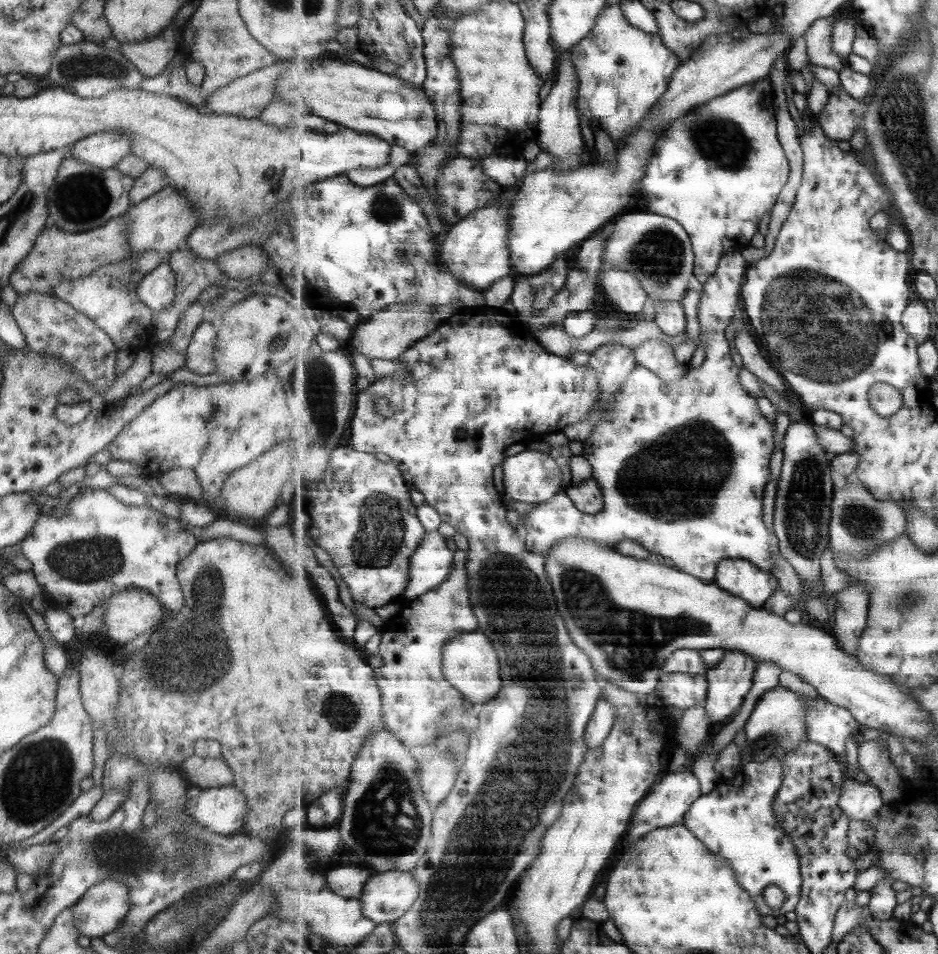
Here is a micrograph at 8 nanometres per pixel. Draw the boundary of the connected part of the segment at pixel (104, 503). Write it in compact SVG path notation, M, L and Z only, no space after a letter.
M79 487L78 493L69 499L68 510L66 510L64 514L60 514L60 516L40 514L40 516L38 516L38 521L33 526L33 531L29 532L21 542L16 544L16 546L18 546L18 551L25 557L25 560L31 563L34 577L40 584L41 589L45 592L44 602L47 608L61 608L61 610L66 610L67 614L73 619L87 615L95 606L99 606L101 602L107 601L112 594L127 588L148 591L157 598L158 602L167 612L177 613L181 611L181 609L183 609L184 596L181 592L178 580L176 579L176 566L181 559L185 558L187 554L193 550L193 547L197 543L198 541L195 539L195 535L185 531L175 519L165 517L162 513L159 513L159 511L149 506L125 506L117 502L108 492L105 492L105 489Z

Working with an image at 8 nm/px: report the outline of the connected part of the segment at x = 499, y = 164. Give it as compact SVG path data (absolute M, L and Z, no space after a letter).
M497 154L481 160L481 164L483 164L483 172L495 179L501 187L509 189L509 186L515 187L517 182L523 182L527 176L525 168L530 163L520 155L505 158Z

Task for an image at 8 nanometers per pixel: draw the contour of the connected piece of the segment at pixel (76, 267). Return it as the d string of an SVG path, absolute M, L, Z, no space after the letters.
M125 213L113 216L85 232L68 233L49 223L37 235L27 256L16 265L15 271L9 276L8 284L17 295L25 293L52 295L52 286L61 278L83 278L99 266L124 260L128 254L126 224L128 224L128 218Z

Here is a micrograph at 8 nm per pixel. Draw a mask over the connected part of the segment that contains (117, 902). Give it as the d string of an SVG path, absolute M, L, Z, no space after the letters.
M113 879L91 885L74 904L73 922L83 936L102 937L117 928L130 907L128 888Z

